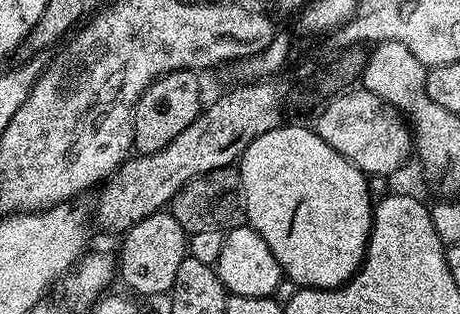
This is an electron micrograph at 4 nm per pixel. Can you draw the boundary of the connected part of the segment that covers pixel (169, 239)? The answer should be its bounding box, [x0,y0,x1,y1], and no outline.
[119,209,187,295]

